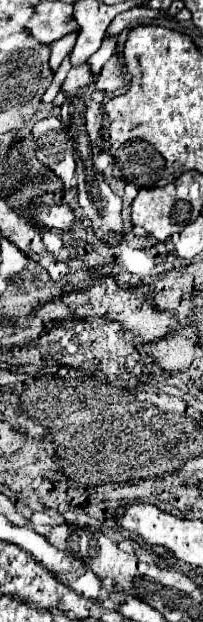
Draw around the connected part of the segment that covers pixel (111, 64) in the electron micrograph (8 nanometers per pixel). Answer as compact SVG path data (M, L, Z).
M115 50L113 56L109 58L109 62L103 66L103 70L99 74L97 90L101 90L101 92L115 92L115 90L127 88L127 84L129 84L129 80L125 78L125 72L123 72L123 58Z

